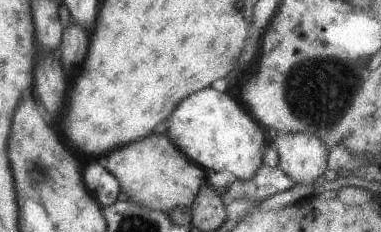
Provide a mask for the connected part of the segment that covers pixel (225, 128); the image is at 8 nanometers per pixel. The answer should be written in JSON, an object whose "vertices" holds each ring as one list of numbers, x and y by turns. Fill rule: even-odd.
{"vertices":[[206,87,188,95,172,111,168,123,168,129,166,125,162,125,164,129,160,129,170,139,170,143,181,151,188,161,204,171,228,171,237,179,246,180,261,167,261,149,266,145,268,137,264,137,262,127,256,123,237,97,228,95,228,91,216,93,214,89]]}

